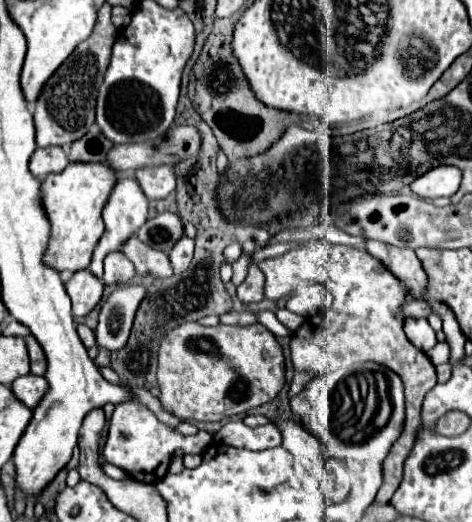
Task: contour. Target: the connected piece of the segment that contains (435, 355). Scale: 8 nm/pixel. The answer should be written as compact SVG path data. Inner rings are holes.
M437 343L433 349L427 351L427 357L431 359L433 365L441 365L447 363L451 359L451 347L447 343Z

